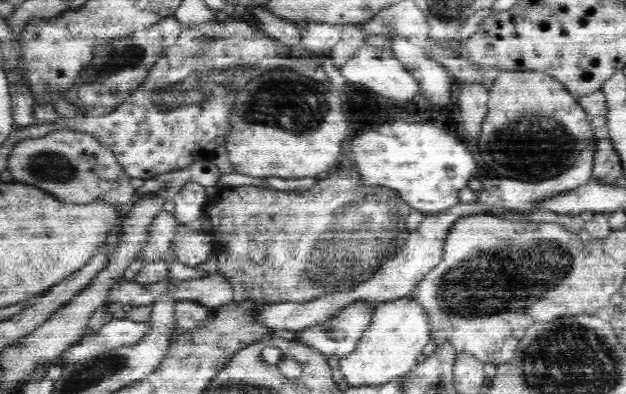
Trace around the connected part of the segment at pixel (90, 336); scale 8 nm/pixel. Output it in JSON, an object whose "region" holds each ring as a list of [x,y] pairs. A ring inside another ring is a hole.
{"region":[[[111,318],[100,327],[90,329],[85,336],[81,336],[73,345],[66,348],[59,358],[60,364],[75,365],[85,362],[89,358],[107,352],[117,346],[129,346],[141,340],[147,332],[142,322],[129,319]]]}

